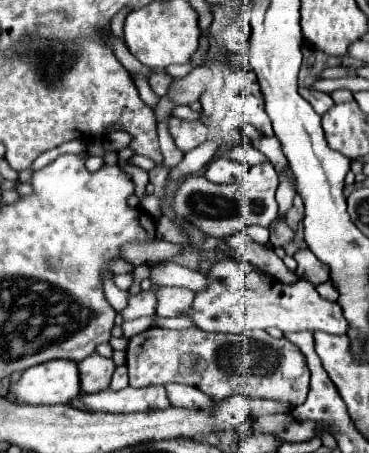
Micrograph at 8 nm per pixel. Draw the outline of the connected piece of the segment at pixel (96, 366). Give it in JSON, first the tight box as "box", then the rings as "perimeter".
{"box":[78,353,116,393],"perimeter":[[[92,353],[90,357],[82,359],[78,363],[82,393],[98,393],[98,391],[106,389],[110,385],[114,369],[116,369],[114,361],[100,357],[98,353]]]}

